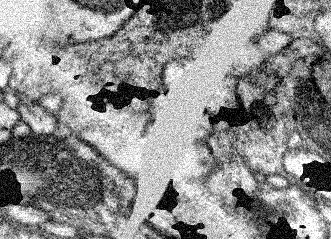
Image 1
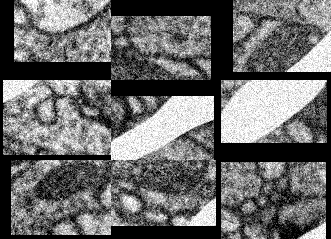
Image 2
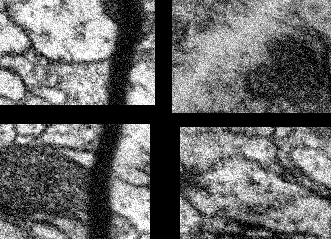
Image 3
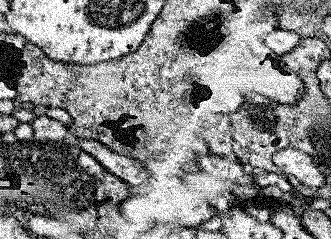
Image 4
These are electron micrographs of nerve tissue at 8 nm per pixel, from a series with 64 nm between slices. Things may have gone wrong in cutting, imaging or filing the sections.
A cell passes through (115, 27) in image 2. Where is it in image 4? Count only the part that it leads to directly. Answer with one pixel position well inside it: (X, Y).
(46, 129)

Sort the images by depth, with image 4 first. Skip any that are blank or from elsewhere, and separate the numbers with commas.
4, 1, 3, 2

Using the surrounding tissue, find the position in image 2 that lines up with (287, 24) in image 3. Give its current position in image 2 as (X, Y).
(291, 22)

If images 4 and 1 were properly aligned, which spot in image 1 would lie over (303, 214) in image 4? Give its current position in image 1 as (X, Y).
(320, 229)

